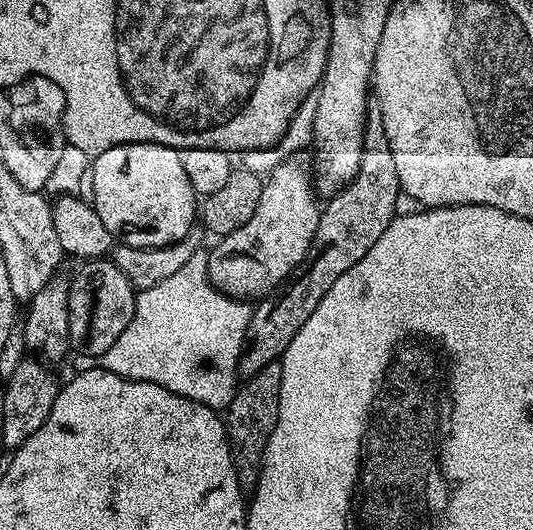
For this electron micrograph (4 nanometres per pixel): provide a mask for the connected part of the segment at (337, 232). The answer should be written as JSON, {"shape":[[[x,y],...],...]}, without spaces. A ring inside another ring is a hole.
{"shape":[[[374,102],[368,103],[361,166],[352,180],[343,187],[343,191],[335,193],[322,205],[317,222],[317,234],[313,234],[313,242],[305,258],[295,267],[286,283],[254,305],[247,327],[247,337],[239,355],[240,377],[246,378],[257,374],[261,366],[269,366],[269,362],[282,357],[289,342],[293,342],[293,334],[297,334],[297,330],[305,326],[305,318],[309,318],[309,314],[317,310],[317,302],[321,302],[321,298],[329,294],[329,286],[333,286],[333,282],[337,282],[337,278],[341,278],[341,274],[345,274],[349,266],[357,266],[357,262],[361,262],[361,258],[369,254],[373,242],[377,242],[377,238],[381,238],[381,234],[385,234],[387,227],[395,221],[400,191],[397,166],[393,163],[393,150],[389,150],[389,138],[385,138],[385,122],[381,122],[381,106]]]}

